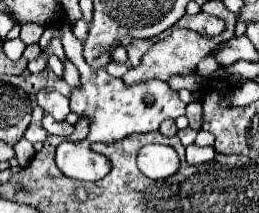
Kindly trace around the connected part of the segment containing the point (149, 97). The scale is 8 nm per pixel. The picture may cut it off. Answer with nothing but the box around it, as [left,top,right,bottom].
[39,23,186,143]

